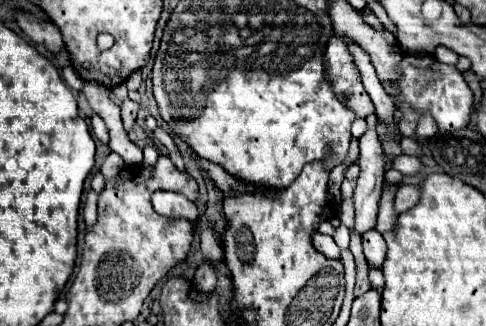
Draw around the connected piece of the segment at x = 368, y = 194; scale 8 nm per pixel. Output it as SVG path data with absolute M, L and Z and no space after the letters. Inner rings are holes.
M368 116L368 132L360 138L360 168L362 174L358 178L358 186L354 190L354 232L364 236L368 230L376 226L378 202L382 194L384 180L384 154L378 136L372 126L376 126L376 116Z

